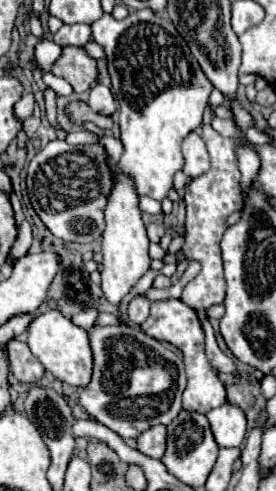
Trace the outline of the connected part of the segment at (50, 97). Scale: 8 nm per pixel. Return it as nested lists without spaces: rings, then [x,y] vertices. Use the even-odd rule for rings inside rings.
[[[50,87],[44,91],[44,101],[46,101],[46,119],[54,129],[62,129],[60,123],[56,121],[56,93]]]

